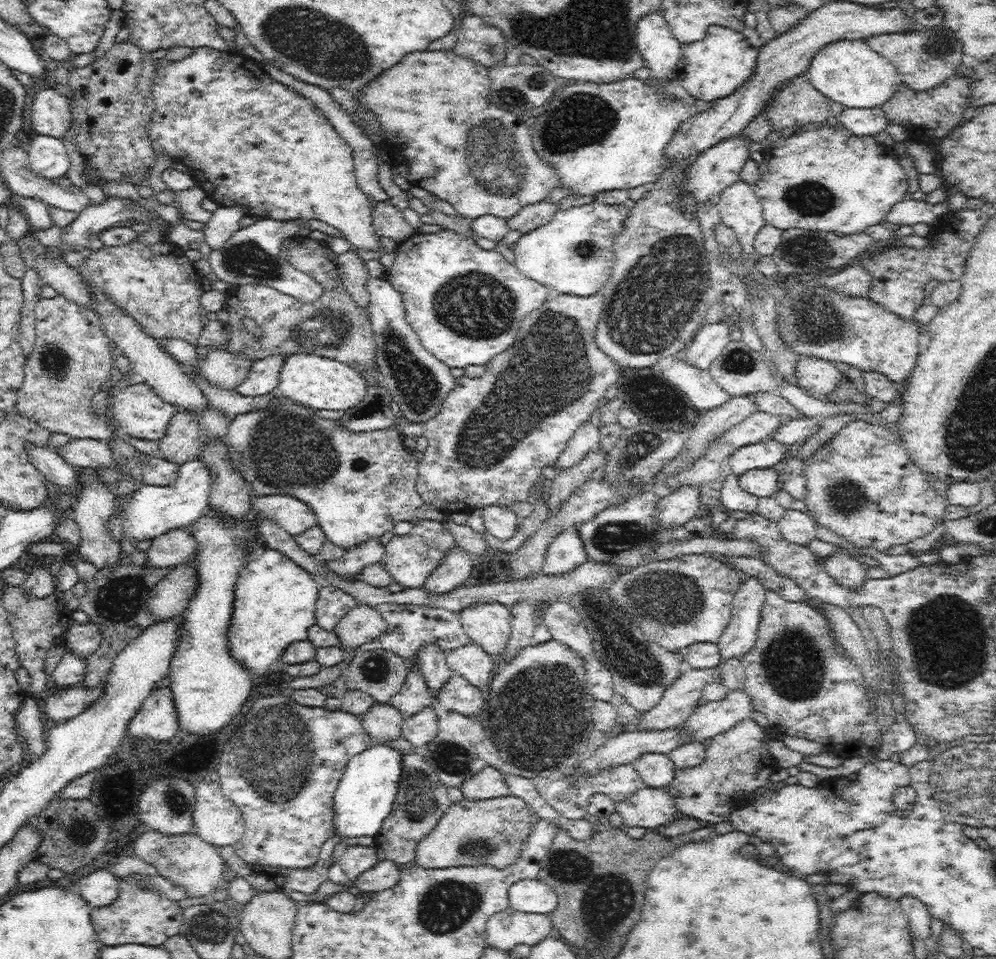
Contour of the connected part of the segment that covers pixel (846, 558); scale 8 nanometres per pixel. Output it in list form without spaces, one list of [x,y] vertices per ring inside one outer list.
[[[838,551],[826,556],[824,564],[828,574],[844,588],[860,588],[867,579],[867,567],[858,561],[858,556]]]

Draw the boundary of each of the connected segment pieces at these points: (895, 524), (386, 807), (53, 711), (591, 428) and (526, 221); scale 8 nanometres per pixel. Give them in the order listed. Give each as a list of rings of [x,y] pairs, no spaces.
[[[854,418],[840,429],[832,440],[816,450],[803,462],[806,479],[805,504],[816,523],[838,534],[842,540],[860,547],[874,547],[882,552],[900,544],[908,544],[936,528],[949,506],[946,496],[942,496],[931,486],[924,471],[912,462],[902,441],[890,427],[866,423]]]
[[[374,744],[372,748],[353,756],[334,792],[332,823],[336,827],[335,836],[341,840],[361,836],[375,838],[392,810],[402,772],[403,754],[385,744]]]
[[[100,683],[88,689],[82,686],[64,688],[52,695],[44,696],[42,711],[57,725],[79,716],[90,705],[95,704],[104,695],[104,684]]]
[[[590,421],[583,422],[574,433],[574,436],[567,442],[567,447],[560,454],[554,466],[563,471],[574,466],[574,464],[578,464],[585,454],[601,447],[599,440],[599,427]]]
[[[540,200],[540,202],[523,206],[516,216],[508,219],[508,229],[516,230],[522,235],[533,232],[541,225],[552,221],[554,213],[557,211],[557,205],[556,202]]]

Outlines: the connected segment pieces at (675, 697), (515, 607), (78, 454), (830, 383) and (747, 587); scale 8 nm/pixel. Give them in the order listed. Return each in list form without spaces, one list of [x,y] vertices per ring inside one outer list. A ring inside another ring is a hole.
[[[689,668],[664,692],[658,705],[637,718],[640,727],[648,731],[681,728],[698,708],[702,691],[709,682],[718,681],[721,671],[717,668]]]
[[[520,600],[518,604],[512,604],[509,608],[512,613],[512,634],[504,650],[494,657],[496,668],[510,662],[520,649],[534,643],[532,638],[536,627],[534,618],[539,620],[538,616],[534,616],[534,608],[527,600]]]
[[[93,438],[72,439],[59,454],[75,468],[112,468],[114,464],[113,450],[107,441]]]
[[[806,358],[795,365],[796,384],[813,396],[826,397],[841,379],[840,365],[830,361]]]
[[[742,576],[733,598],[730,622],[717,642],[721,662],[742,658],[752,650],[757,639],[766,588],[755,576]]]

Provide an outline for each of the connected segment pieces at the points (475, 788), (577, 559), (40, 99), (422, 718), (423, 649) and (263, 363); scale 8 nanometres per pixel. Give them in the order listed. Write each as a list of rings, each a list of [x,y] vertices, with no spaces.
[[[486,766],[479,774],[472,776],[460,786],[463,796],[470,800],[488,800],[510,795],[506,775],[500,769]]]
[[[574,527],[564,528],[547,546],[542,573],[555,580],[559,574],[568,574],[587,561],[584,543]]]
[[[54,87],[40,89],[32,103],[31,120],[36,133],[64,137],[72,126],[68,97]]]
[[[428,706],[422,712],[403,720],[401,736],[410,741],[414,747],[422,747],[428,746],[434,740],[438,730],[438,719],[434,706]]]
[[[436,643],[422,645],[417,652],[418,669],[424,675],[428,691],[436,703],[435,692],[450,678],[452,673],[446,660],[446,652]]]
[[[270,356],[256,361],[244,382],[236,388],[244,396],[260,396],[276,392],[279,383],[279,374],[287,356]]]

